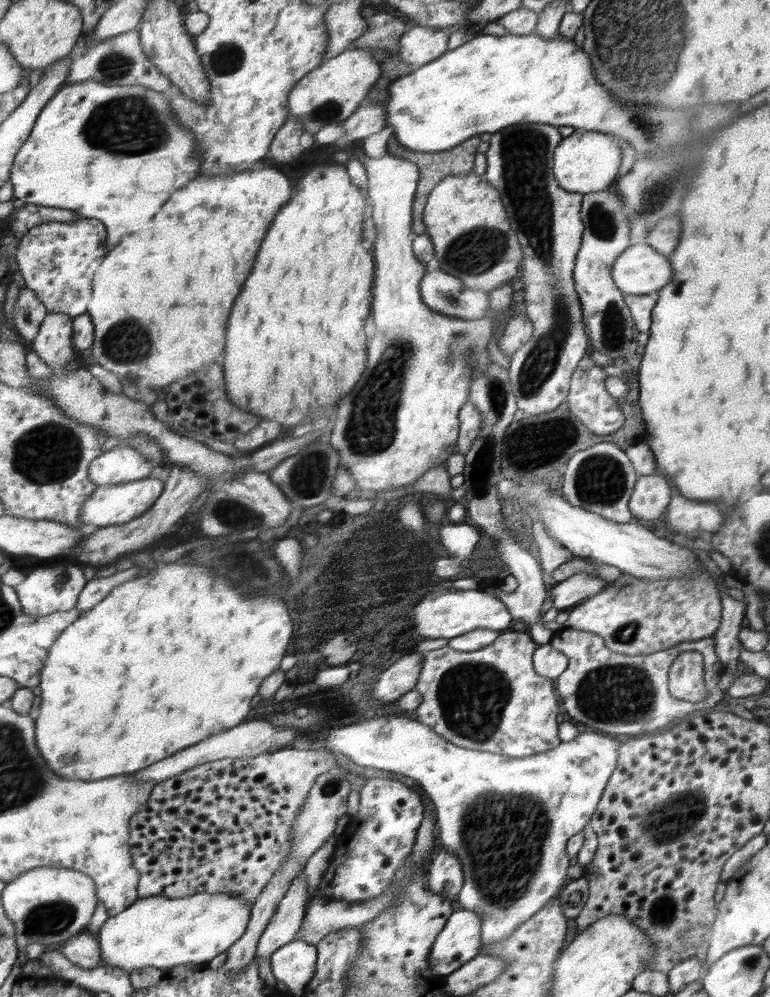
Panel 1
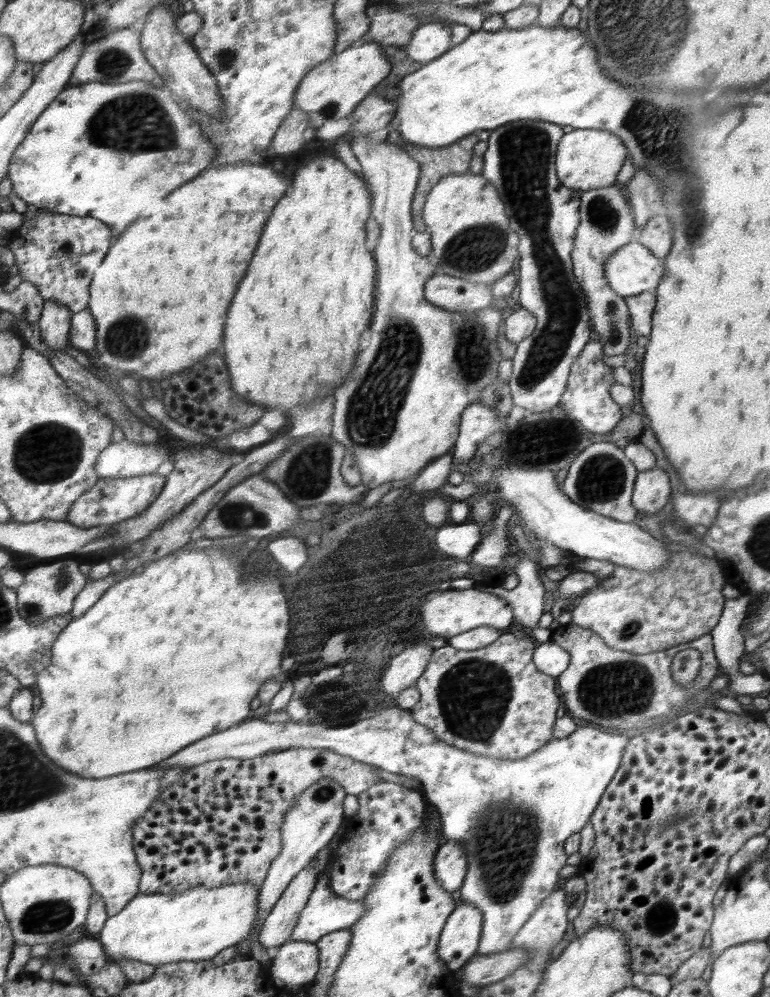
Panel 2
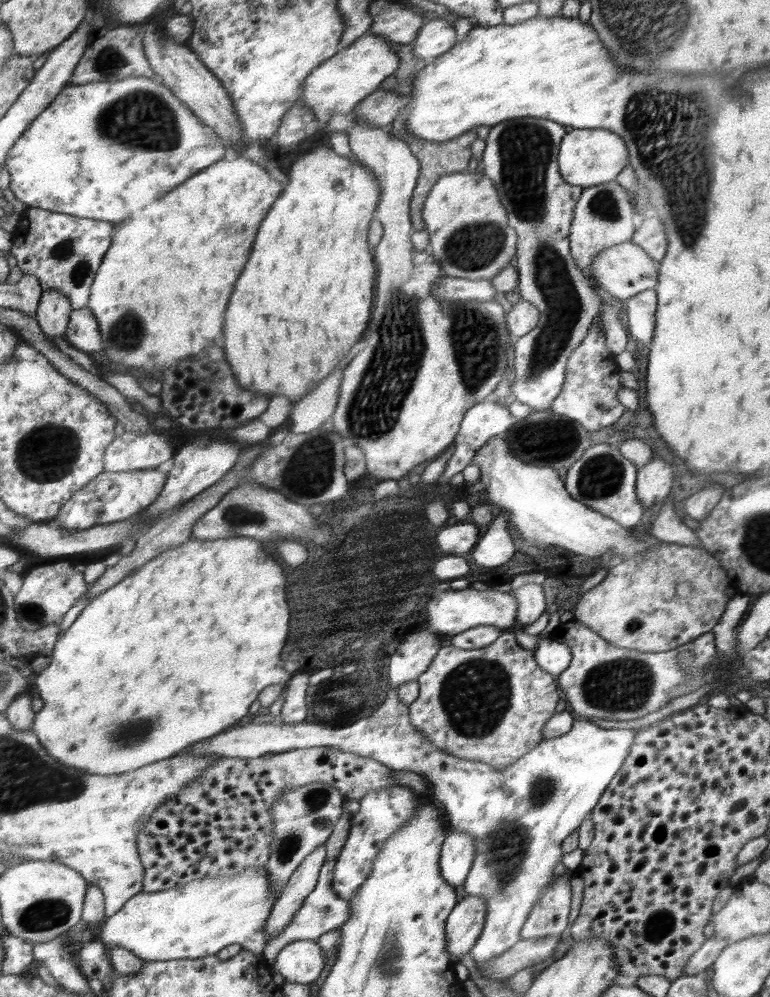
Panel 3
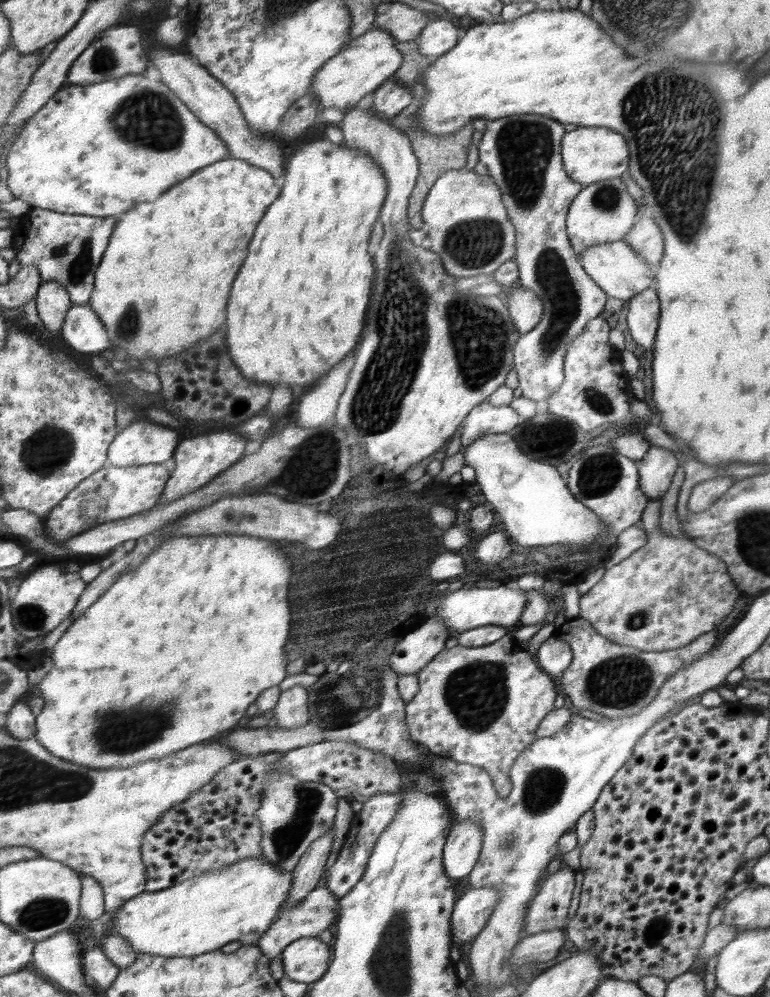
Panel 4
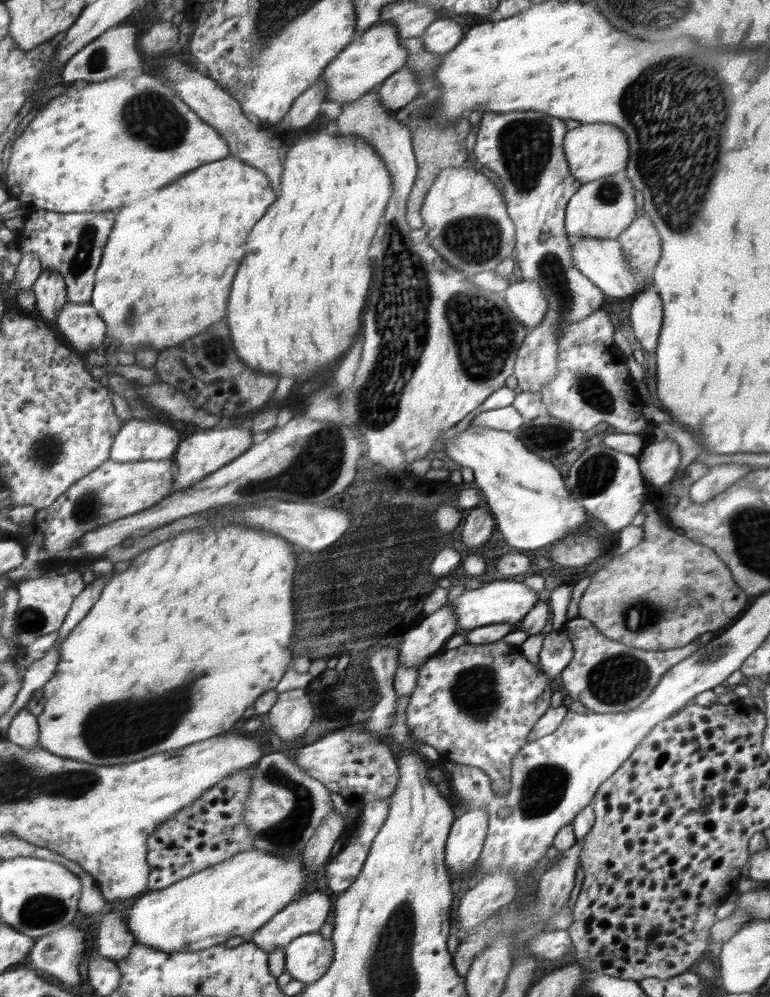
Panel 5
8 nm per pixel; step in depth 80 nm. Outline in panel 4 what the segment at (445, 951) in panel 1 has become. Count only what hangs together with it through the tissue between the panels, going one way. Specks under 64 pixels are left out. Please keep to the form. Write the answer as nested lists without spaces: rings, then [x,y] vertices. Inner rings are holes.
[[[485,886],[472,888],[460,897],[451,920],[455,944],[459,948],[465,942],[476,939],[486,926],[493,908],[501,901],[500,893],[493,886]]]

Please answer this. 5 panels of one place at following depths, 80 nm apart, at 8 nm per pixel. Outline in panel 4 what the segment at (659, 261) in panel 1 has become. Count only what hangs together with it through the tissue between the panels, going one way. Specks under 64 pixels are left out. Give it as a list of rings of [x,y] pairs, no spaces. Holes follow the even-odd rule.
[[[624,240],[610,242],[606,244],[597,244],[586,249],[581,256],[578,257],[587,271],[588,276],[596,281],[597,285],[603,289],[611,298],[615,305],[634,298],[639,292],[646,291],[647,288],[654,286],[654,268],[644,262],[644,258],[639,256]]]

